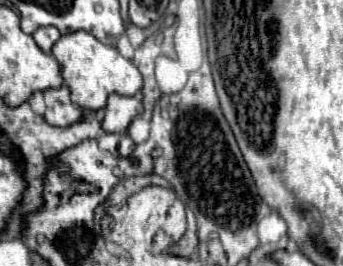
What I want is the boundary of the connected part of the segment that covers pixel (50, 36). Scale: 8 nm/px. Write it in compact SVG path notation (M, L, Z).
M41 27L39 31L35 31L33 39L35 43L41 47L41 51L45 53L51 53L51 47L57 43L57 39L61 37L59 29L57 27Z

